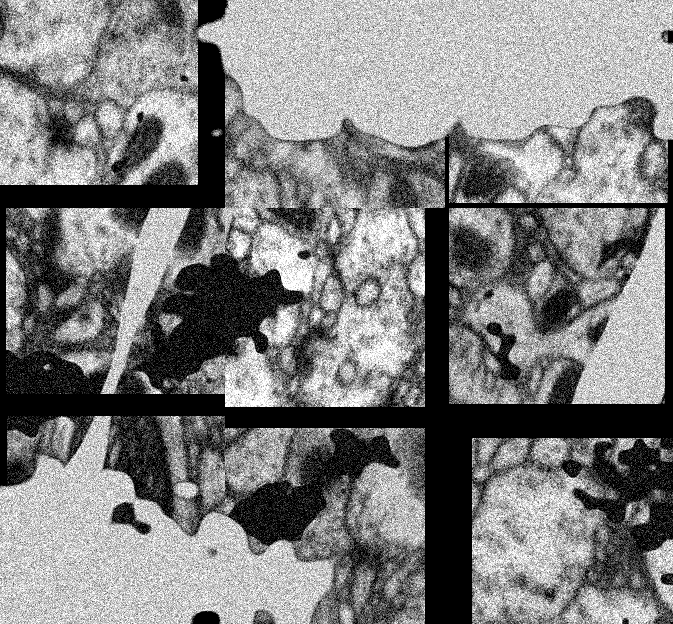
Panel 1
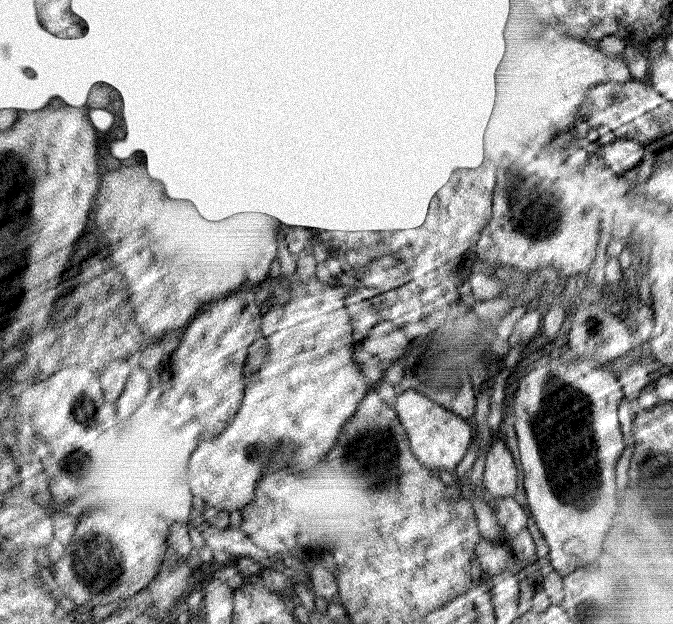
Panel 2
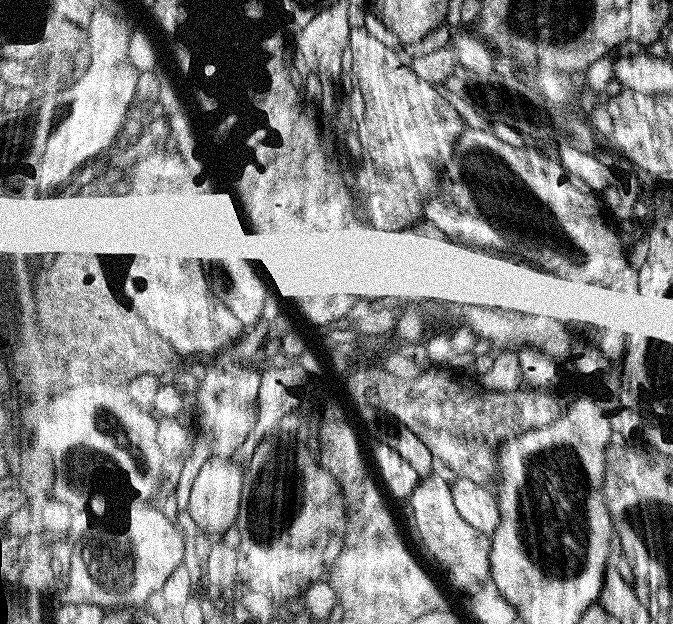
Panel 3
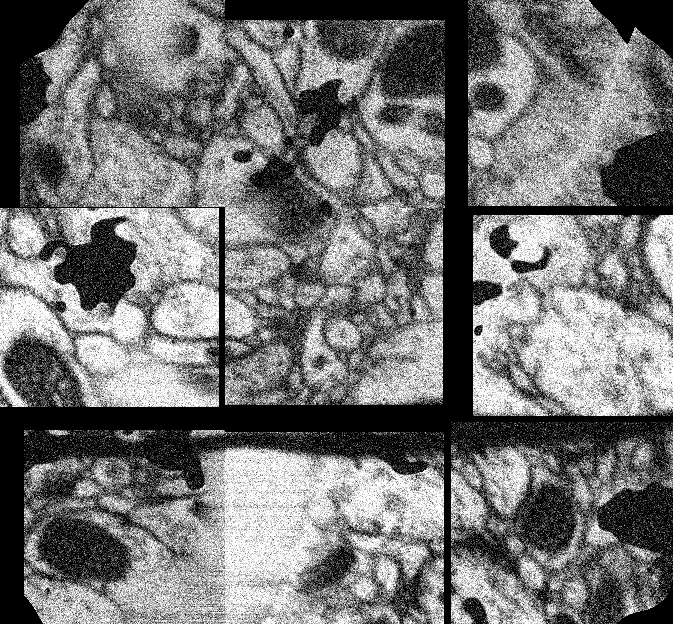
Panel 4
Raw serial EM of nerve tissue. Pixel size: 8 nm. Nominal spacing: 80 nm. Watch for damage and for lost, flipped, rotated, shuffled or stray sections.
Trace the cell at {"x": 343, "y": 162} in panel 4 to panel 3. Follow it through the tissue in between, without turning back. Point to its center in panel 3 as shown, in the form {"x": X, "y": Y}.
{"x": 215, "y": 499}

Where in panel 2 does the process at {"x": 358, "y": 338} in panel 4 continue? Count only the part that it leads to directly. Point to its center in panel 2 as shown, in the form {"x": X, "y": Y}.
{"x": 363, "y": 311}

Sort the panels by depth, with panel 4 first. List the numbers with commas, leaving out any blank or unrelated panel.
4, 3, 1, 2

